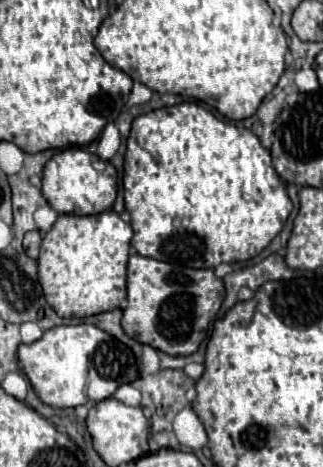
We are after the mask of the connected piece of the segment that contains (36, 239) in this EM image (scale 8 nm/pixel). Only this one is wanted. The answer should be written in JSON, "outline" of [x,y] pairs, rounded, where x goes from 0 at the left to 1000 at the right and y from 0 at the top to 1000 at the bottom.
{"outline":[[[102,493],[96,501],[77,501],[71,527],[77,527],[77,540],[96,552],[115,552],[121,548],[121,527],[127,527],[127,501],[121,501],[121,493]]]}

